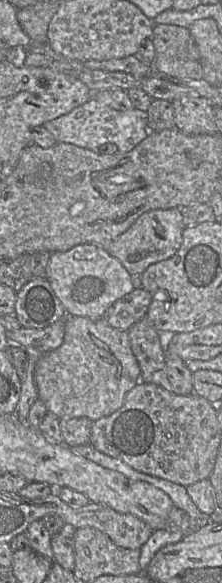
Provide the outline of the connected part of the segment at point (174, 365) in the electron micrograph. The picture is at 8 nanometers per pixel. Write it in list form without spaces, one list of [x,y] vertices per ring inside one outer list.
[[[165,352],[164,367],[154,374],[154,383],[177,395],[193,394],[193,373],[175,354]]]

